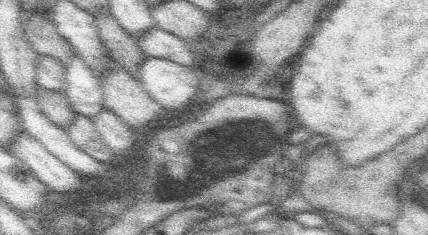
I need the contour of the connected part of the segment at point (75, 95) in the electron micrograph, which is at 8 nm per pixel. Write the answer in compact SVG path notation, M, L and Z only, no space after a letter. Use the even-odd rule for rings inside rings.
M75 54L69 60L65 77L66 96L69 97L76 113L93 119L106 108L101 78L91 71L79 55Z

